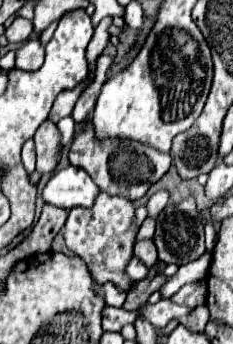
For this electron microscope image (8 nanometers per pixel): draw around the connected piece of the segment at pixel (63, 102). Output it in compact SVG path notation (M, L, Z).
M80 84L80 86L76 86L76 90L66 90L64 94L60 94L60 96L56 98L56 102L54 102L52 110L50 110L48 120L52 120L52 122L56 124L60 118L70 116L70 114L72 114L72 108L74 108L74 104L76 104L76 100L78 100L78 96L80 96L80 90L82 90L82 84Z

